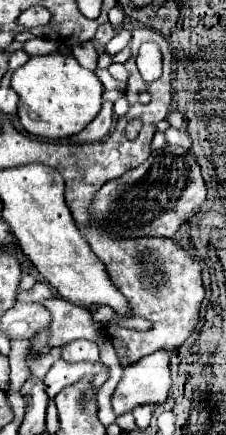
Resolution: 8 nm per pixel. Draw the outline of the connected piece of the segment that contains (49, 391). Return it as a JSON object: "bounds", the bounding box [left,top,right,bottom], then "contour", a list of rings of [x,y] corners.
{"bounds":[44,359,108,399],"contour":[[[58,359],[52,369],[46,373],[44,377],[44,387],[46,387],[46,395],[50,399],[56,397],[56,393],[60,389],[64,389],[70,383],[76,383],[80,377],[84,375],[98,375],[102,371],[108,371],[108,367],[104,367],[102,363],[64,363],[62,359]]]}

